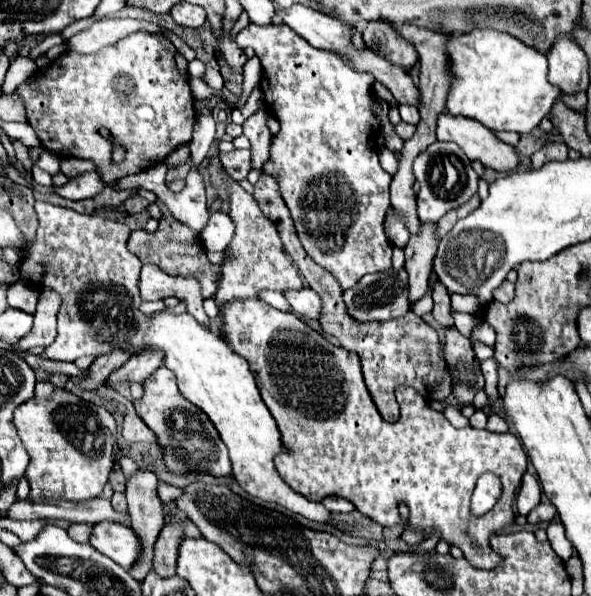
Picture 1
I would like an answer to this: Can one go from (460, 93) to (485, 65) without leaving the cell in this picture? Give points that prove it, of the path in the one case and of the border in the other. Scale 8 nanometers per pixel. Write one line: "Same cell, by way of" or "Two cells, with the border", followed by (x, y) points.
Same cell, by way of (472, 75)

